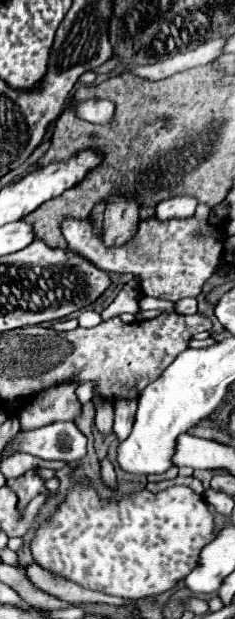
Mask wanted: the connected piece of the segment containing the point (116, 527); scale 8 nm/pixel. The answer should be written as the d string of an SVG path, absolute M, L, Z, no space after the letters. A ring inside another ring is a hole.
M81 479L69 489L65 501L51 513L49 521L35 531L29 547L33 561L55 577L69 579L85 589L107 595L141 599L165 593L175 587L177 581L187 577L193 571L193 565L197 565L201 549L215 537L215 521L205 499L193 493L189 487L177 485L159 493L141 489L115 503L111 499L101 499L91 487L89 479Z

